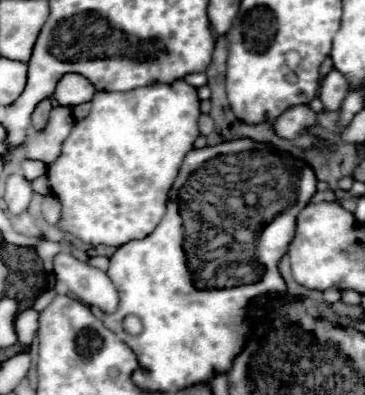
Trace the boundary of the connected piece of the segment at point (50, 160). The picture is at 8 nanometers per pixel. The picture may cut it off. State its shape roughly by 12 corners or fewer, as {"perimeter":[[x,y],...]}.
{"perimeter":[[55,107],[25,141],[25,157],[53,165],[77,119]]}

